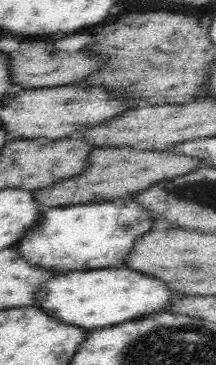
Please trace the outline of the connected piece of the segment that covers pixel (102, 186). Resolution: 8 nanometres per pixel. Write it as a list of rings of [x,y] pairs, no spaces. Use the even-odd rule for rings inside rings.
[[[128,147],[92,148],[92,152],[88,154],[88,166],[80,174],[66,180],[58,180],[48,188],[34,190],[32,200],[44,210],[56,208],[56,206],[84,204],[84,202],[117,202],[132,193],[152,186],[156,180],[176,176],[176,174],[186,174],[196,164],[200,164],[200,160],[186,158],[186,156],[168,156],[163,151],[142,151]]]

